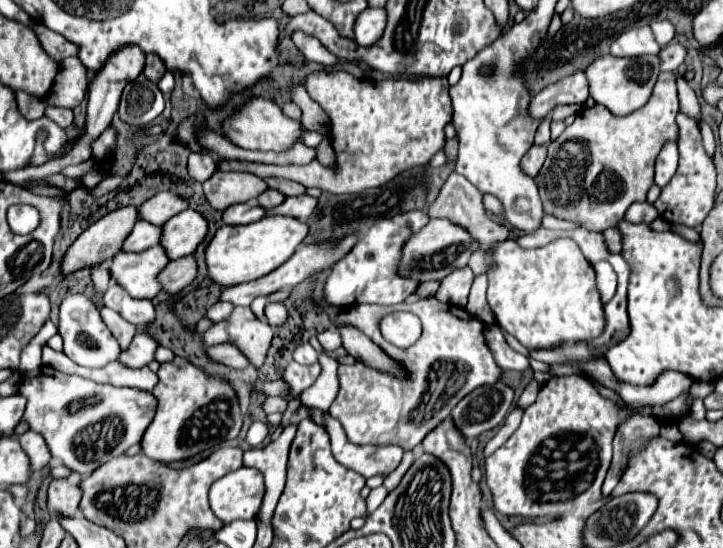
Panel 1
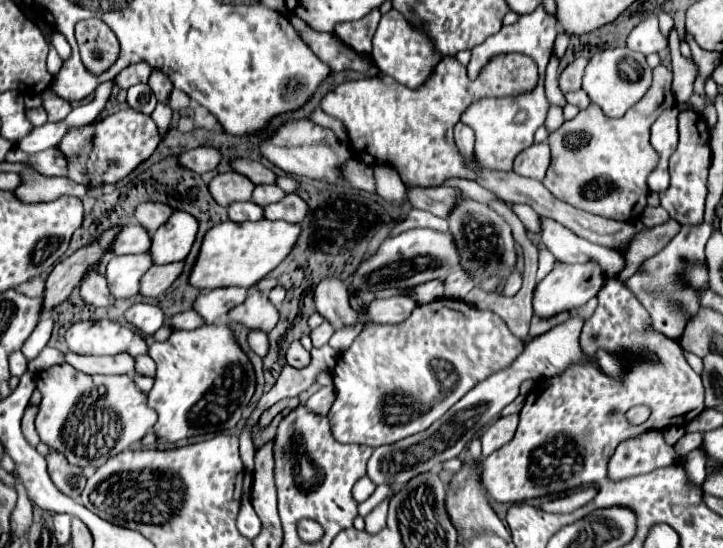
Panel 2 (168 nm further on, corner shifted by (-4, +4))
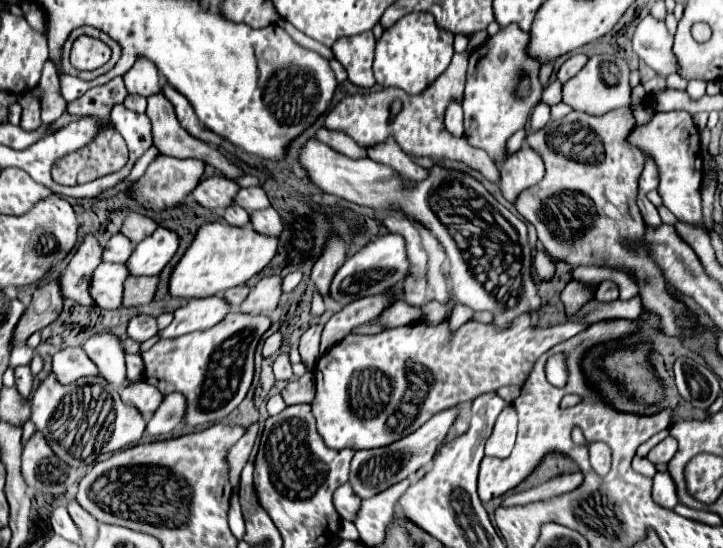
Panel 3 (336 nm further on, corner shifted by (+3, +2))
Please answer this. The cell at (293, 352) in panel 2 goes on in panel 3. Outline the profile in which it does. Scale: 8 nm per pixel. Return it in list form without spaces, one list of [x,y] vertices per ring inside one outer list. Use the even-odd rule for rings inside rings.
[[[280,353],[274,361],[274,377],[278,381],[290,381],[292,379],[292,365],[286,353]]]

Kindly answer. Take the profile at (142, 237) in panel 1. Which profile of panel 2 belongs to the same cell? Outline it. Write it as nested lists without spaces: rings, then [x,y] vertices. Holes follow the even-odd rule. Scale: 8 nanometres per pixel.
[[[137,223],[125,225],[113,243],[115,255],[131,255],[131,253],[145,253],[151,247],[151,235]]]

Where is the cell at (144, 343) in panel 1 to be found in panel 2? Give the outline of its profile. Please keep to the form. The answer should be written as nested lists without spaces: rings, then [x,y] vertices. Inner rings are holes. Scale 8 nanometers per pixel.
[[[75,353],[65,355],[67,363],[83,373],[103,373],[103,375],[131,375],[135,373],[135,357],[129,353],[117,353],[107,357],[81,357]]]

